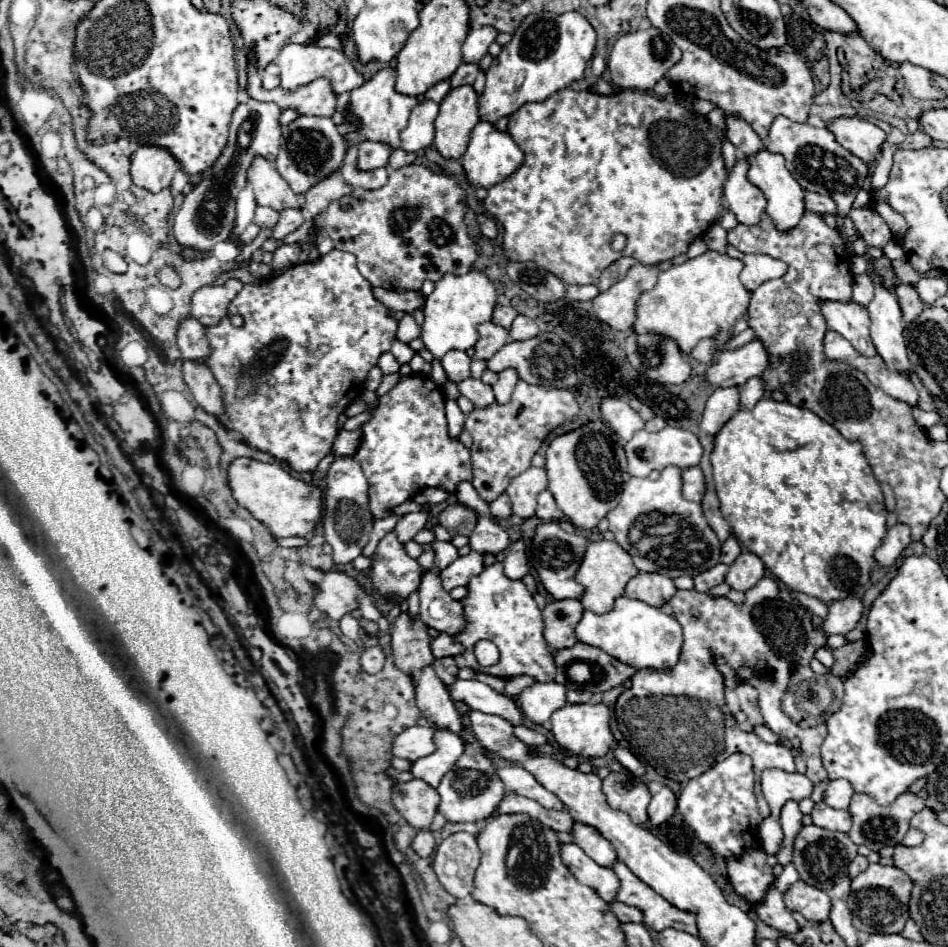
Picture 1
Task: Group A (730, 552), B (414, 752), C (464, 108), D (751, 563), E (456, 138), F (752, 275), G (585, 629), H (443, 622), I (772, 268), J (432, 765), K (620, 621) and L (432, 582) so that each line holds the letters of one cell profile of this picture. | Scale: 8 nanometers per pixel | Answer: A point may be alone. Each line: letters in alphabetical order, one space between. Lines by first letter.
A
B
C E
D
F I
G K
H L
J

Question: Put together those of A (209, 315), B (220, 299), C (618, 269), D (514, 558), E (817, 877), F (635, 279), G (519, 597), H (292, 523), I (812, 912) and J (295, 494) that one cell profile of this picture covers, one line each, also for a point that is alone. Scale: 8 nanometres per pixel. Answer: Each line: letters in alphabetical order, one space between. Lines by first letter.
A B
C
D
E
F
G
H J
I

